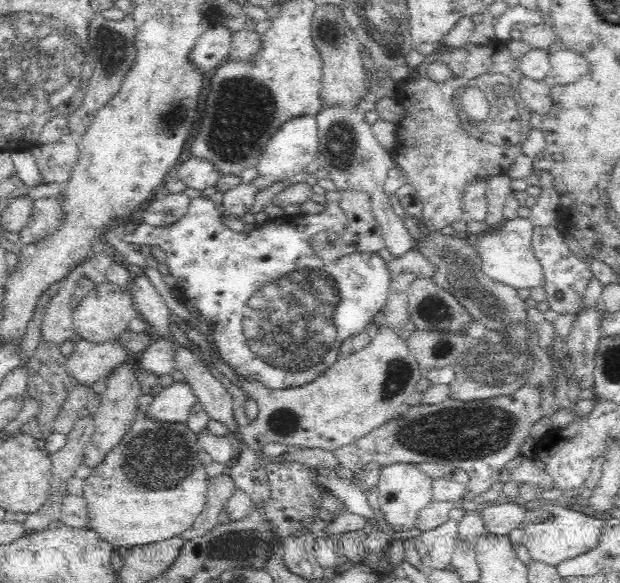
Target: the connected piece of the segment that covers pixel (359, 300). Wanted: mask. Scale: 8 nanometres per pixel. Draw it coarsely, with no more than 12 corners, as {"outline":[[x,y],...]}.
{"outline":[[191,199],[162,248],[218,356],[273,390],[311,383],[372,325],[377,252],[323,264],[295,224],[249,232]]}

